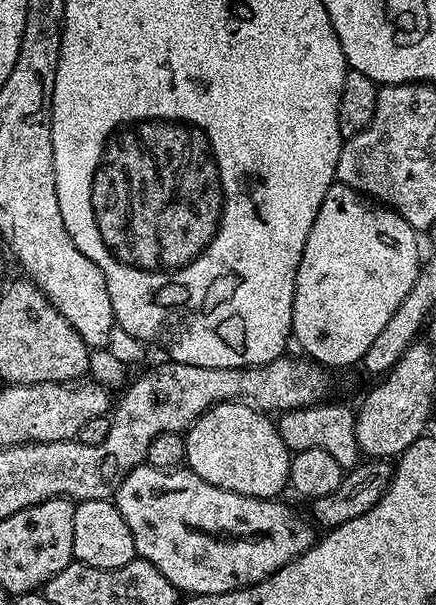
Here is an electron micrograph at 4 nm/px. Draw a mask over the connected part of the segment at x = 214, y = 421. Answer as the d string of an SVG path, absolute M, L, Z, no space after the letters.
M225 401L201 413L185 430L185 464L200 479L245 497L274 499L290 484L290 448L280 439L278 426L253 405Z

